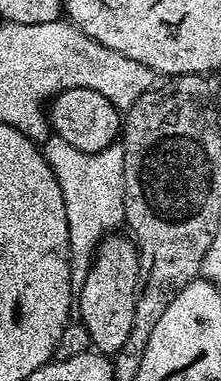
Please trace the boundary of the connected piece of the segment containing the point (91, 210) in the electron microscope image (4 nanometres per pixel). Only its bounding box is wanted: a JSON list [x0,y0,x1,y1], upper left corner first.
[42,134,124,294]

